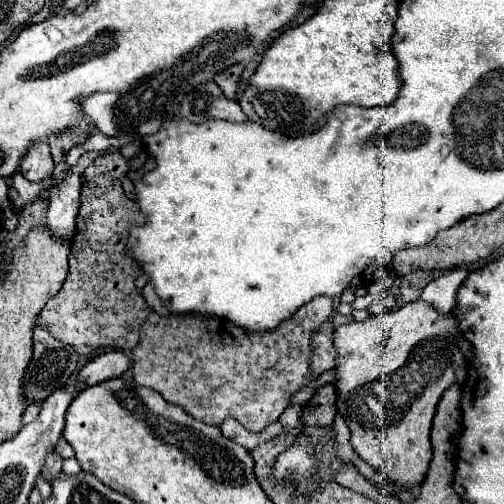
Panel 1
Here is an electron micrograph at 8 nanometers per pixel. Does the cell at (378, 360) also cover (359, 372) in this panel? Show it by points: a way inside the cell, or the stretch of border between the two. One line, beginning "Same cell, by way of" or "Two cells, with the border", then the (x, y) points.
Same cell, by way of (369, 364)

